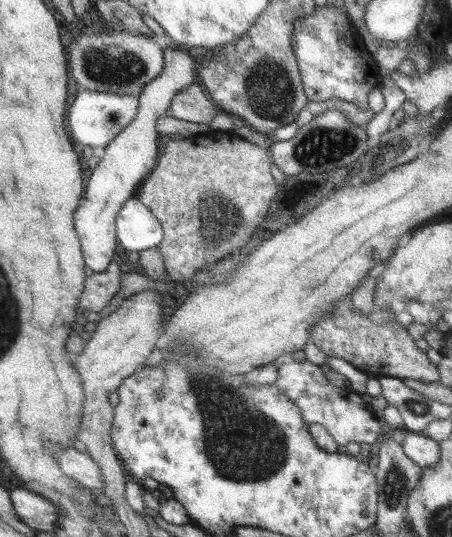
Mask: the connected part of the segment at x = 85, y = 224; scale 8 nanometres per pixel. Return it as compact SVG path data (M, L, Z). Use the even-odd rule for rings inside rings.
M165 48L165 69L138 96L137 116L105 147L100 153L101 163L91 170L91 177L85 185L85 202L75 213L75 227L76 232L80 233L85 261L95 273L103 273L113 261L119 210L129 198L137 195L142 181L159 163L162 136L157 131L156 122L171 109L173 97L187 89L197 77L195 67L198 67L198 63L187 53L179 49Z

